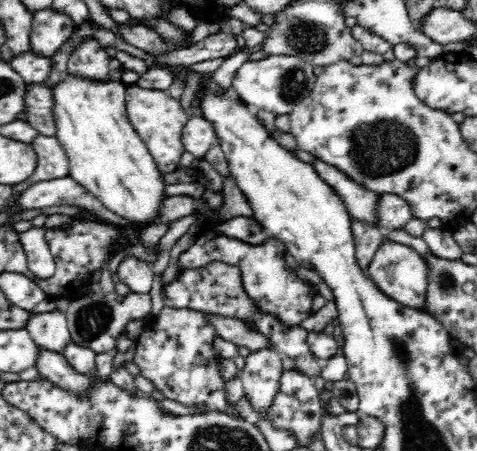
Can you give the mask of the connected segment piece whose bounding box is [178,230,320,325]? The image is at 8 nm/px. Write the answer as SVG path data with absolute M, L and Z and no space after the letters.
M203 230L195 243L180 255L178 273L182 269L202 268L214 261L236 265L242 271L242 285L246 289L246 294L258 303L262 311L278 315L280 321L286 325L299 325L300 322L315 314L312 300L320 289L288 272L285 259L281 256L284 248L284 243L272 236L269 236L260 246L254 246L228 235Z

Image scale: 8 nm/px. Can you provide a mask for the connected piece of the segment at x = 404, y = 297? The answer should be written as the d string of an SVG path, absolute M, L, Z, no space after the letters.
M385 240L384 244L376 251L374 258L372 258L367 274L388 298L399 302L402 307L407 306L426 312L430 265L428 265L426 257L423 257L412 246Z

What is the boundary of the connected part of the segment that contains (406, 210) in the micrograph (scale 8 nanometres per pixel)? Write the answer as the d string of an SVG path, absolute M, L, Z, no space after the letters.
M384 194L380 196L379 218L380 228L383 231L404 229L410 220L414 219L412 206L407 200L397 194Z

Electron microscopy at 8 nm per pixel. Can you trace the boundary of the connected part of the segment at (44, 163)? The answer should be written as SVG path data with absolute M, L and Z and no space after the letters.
M41 135L32 144L38 154L38 166L36 166L36 172L28 180L25 180L23 186L29 186L36 181L57 179L70 175L68 156L56 137Z

